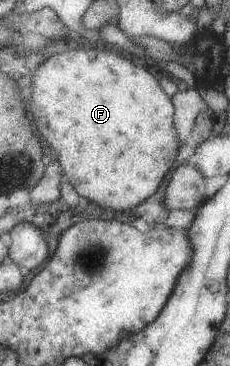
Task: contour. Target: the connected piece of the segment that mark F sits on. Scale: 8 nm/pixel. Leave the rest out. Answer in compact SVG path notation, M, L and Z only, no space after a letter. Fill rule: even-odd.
M99 44L94 49L72 49L51 57L33 77L32 111L44 139L58 149L60 163L70 177L70 183L84 197L101 208L122 211L140 205L158 193L166 175L172 171L181 146L175 126L175 103L159 81L160 76L147 64L138 65L122 55L116 55ZM76 117L78 117L78 151L76 151Z

